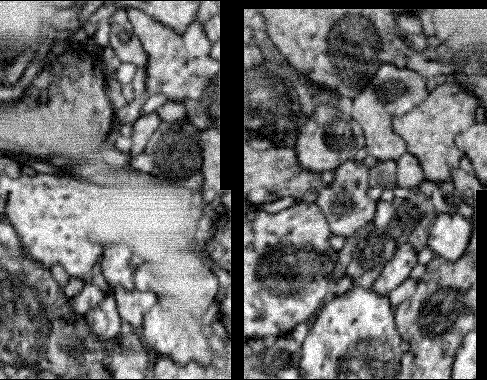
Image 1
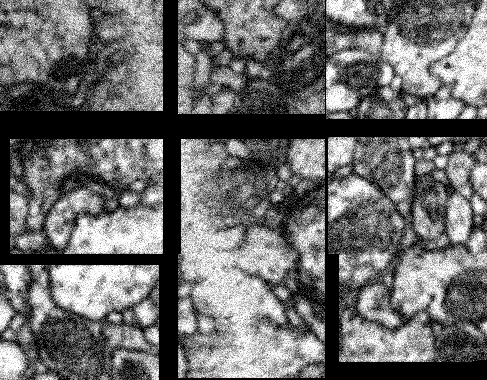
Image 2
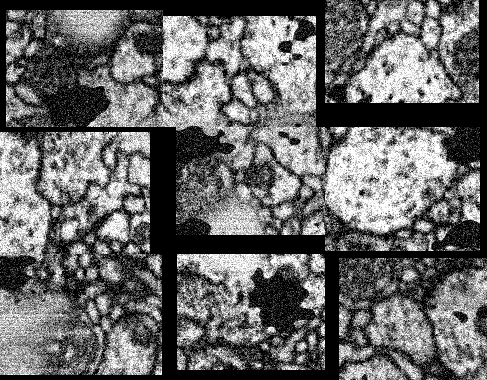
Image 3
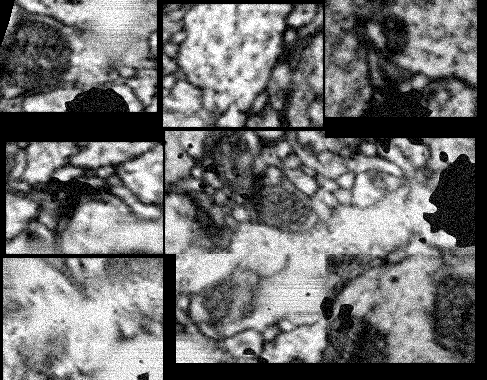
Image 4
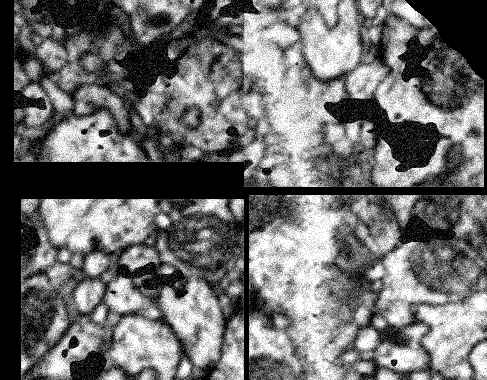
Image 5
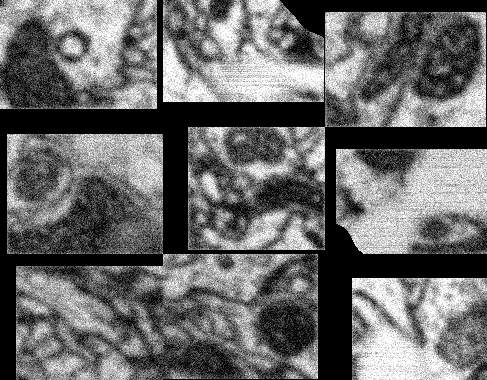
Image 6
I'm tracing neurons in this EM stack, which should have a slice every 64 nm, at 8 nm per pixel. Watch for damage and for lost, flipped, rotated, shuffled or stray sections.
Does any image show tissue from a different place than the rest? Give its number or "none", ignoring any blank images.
6

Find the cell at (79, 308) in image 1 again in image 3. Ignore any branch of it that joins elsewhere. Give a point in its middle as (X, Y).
(439, 213)

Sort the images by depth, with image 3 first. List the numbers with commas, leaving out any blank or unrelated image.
3, 5, 2, 4, 1

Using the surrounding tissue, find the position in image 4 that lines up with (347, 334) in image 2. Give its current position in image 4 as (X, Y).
(21, 204)

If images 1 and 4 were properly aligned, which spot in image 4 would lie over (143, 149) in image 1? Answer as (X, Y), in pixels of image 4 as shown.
(280, 174)

